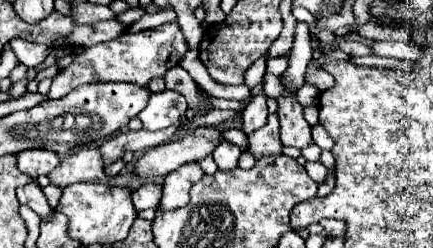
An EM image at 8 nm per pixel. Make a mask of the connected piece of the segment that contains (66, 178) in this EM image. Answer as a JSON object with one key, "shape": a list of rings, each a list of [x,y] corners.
{"shape":[[[95,147],[77,149],[61,159],[61,163],[49,173],[49,181],[55,187],[69,187],[81,181],[99,181],[103,177],[103,161],[101,153]]]}

